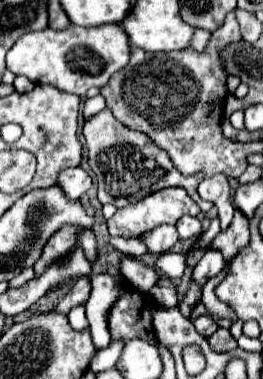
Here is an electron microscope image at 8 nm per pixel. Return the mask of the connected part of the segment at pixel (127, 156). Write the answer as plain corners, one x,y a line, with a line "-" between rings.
104,108
94,118
90,118
84,124
82,134
86,140
86,148
88,148
88,166
96,174
98,200
102,204
110,202
116,208
122,208
122,206
128,206
130,202
138,202
138,200
146,198
148,194
154,194
162,188
180,186
188,192
190,198
194,198
194,202
202,208
202,212
208,212
212,208
212,204
208,200
202,200
196,190
198,184
204,180
204,174
200,174
200,172
192,174
192,176
180,174
176,170
176,166
172,164
170,156
160,146
156,146
146,134
122,126
122,122
118,122
114,118
110,108

